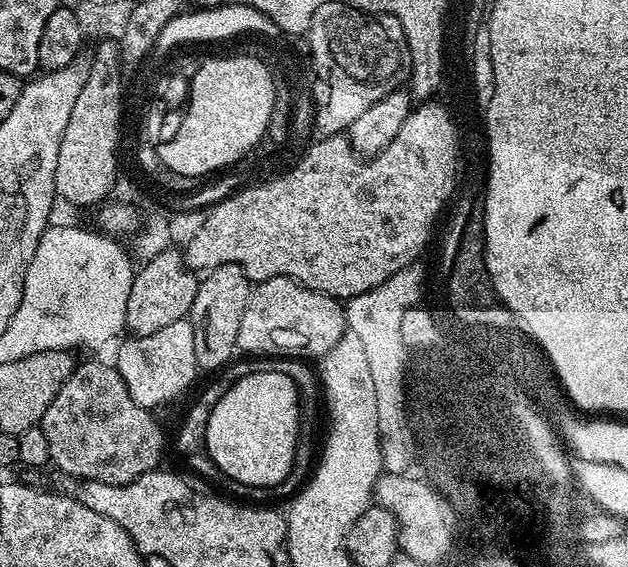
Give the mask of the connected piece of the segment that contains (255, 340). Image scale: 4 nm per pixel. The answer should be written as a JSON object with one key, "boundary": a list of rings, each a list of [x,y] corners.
{"boundary":[[[271,277],[266,281],[256,282],[247,299],[247,311],[243,311],[243,320],[239,323],[238,350],[245,355],[300,355],[302,358],[324,358],[347,331],[345,305],[336,297],[311,291],[306,285],[300,285],[290,277]]]}

